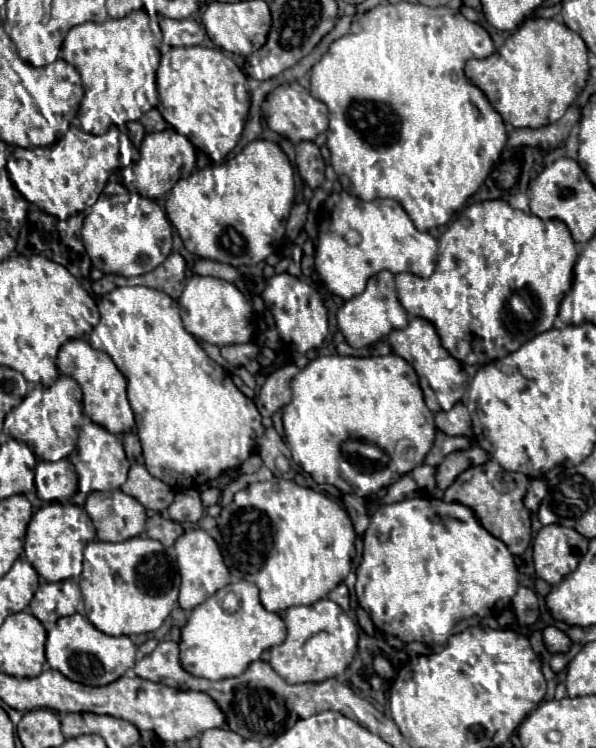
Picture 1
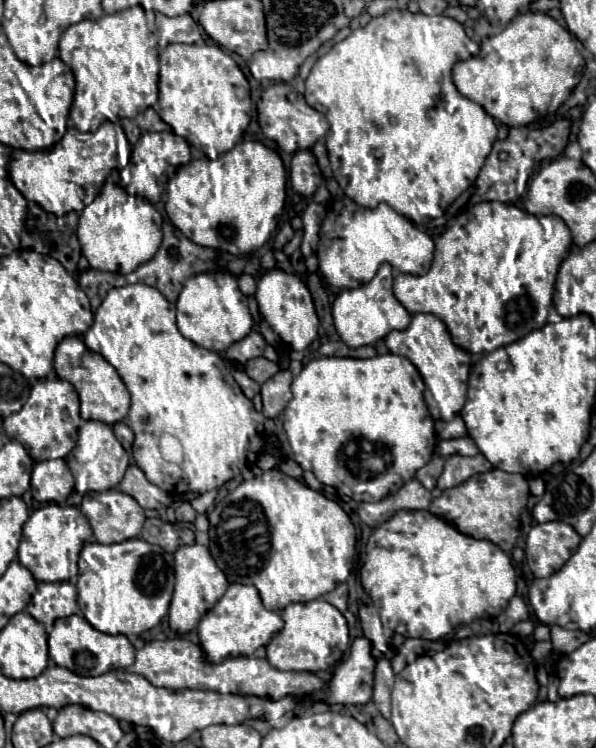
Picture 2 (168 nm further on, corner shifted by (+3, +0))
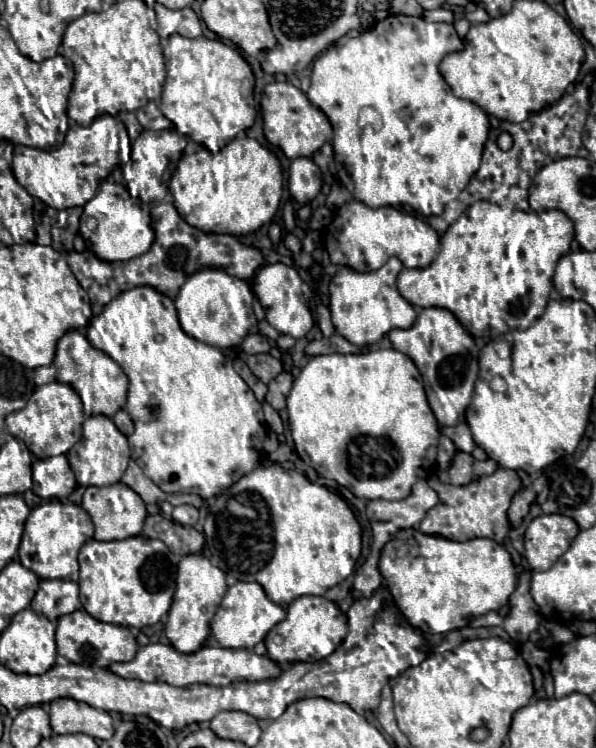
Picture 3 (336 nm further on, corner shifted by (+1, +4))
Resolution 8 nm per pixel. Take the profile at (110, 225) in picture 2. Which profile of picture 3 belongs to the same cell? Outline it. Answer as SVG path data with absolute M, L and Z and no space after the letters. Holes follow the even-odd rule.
M107 179L101 183L99 193L83 207L81 215L81 237L85 239L85 245L91 253L95 253L103 261L129 261L133 257L139 257L147 253L155 241L155 231L151 227L151 215L149 205L141 199L135 199L129 195L129 191L115 183L113 179ZM87 217L97 219L95 231L91 231L85 225Z

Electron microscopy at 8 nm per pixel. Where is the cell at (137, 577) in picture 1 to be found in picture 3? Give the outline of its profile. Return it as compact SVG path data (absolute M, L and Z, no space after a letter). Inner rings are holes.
M143 535L127 537L121 541L97 541L89 539L79 552L79 587L81 603L85 611L103 623L123 625L123 627L145 627L155 625L171 607L175 591L175 573L179 555L173 555L167 545L159 539L149 539Z

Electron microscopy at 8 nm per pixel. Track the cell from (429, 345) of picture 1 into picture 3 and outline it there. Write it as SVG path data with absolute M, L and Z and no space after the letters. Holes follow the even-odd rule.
M423 309L417 315L417 321L409 329L393 329L389 333L393 347L413 359L423 381L427 381L430 389L426 389L427 400L440 427L455 426L465 421L465 409L473 395L473 383L477 379L477 357L479 349L473 337L461 329L461 323L447 309Z

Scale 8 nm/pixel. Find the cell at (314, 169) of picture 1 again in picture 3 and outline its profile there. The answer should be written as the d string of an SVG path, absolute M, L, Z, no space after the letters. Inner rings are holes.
M311 157L293 159L289 167L289 191L299 203L309 203L321 191L321 171Z

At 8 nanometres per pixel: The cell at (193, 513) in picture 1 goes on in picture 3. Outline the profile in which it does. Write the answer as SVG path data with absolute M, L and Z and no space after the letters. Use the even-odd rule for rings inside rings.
M179 505L173 509L173 515L171 515L177 523L183 523L183 525L195 525L197 519L199 519L199 511L191 505Z

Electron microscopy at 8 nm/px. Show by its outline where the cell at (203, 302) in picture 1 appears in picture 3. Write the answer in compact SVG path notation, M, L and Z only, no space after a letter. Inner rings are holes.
M203 269L187 279L175 299L179 323L183 331L207 345L227 349L237 347L243 337L257 333L257 319L253 315L253 295L245 281L227 275L221 269Z

